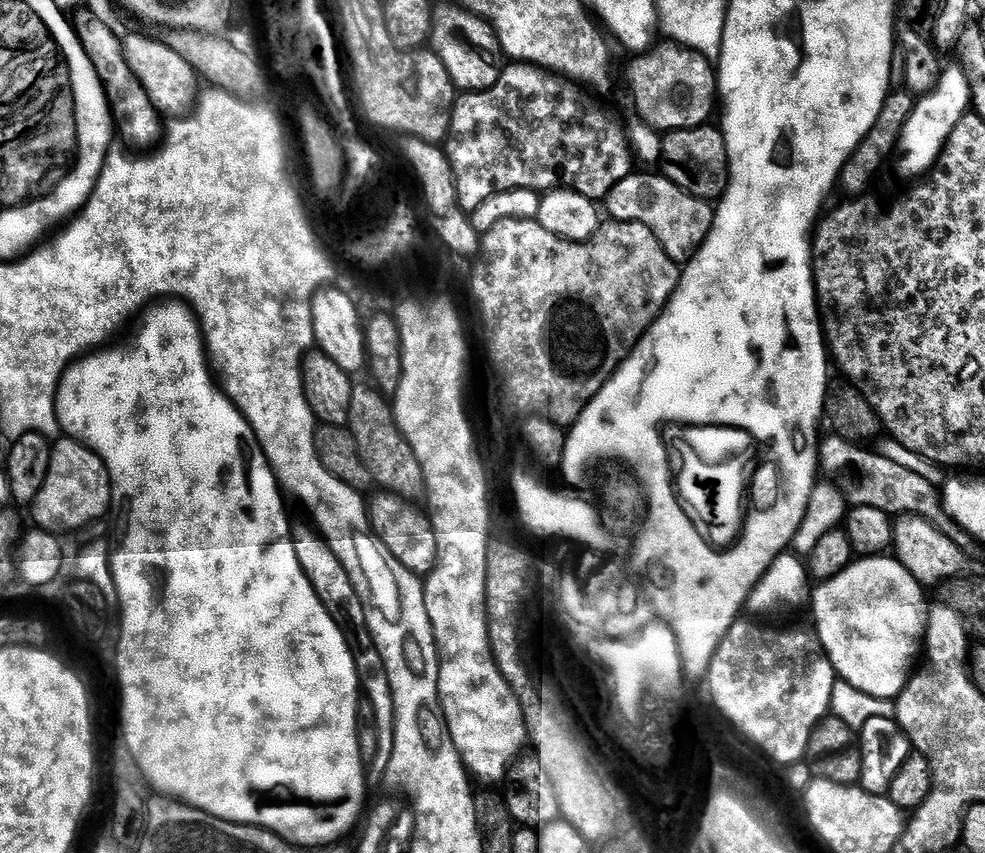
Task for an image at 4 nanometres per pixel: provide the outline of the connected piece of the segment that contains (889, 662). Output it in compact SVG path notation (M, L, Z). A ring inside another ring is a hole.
M888 554L853 559L846 570L817 585L810 596L812 616L816 619L814 631L820 637L820 644L830 658L837 677L874 699L895 701L907 686L909 676L913 675L920 644L922 648L926 640L930 603L924 597L925 585L919 584L906 566Z

